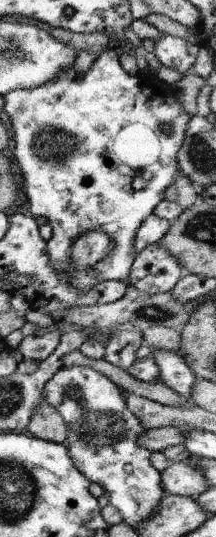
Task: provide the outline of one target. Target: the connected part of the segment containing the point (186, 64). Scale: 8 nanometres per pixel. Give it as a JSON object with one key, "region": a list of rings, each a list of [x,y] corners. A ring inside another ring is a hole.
{"region":[[[162,34],[160,39],[154,42],[152,51],[157,60],[165,67],[171,68],[186,75],[191,72],[199,46],[189,43],[180,37]]]}

